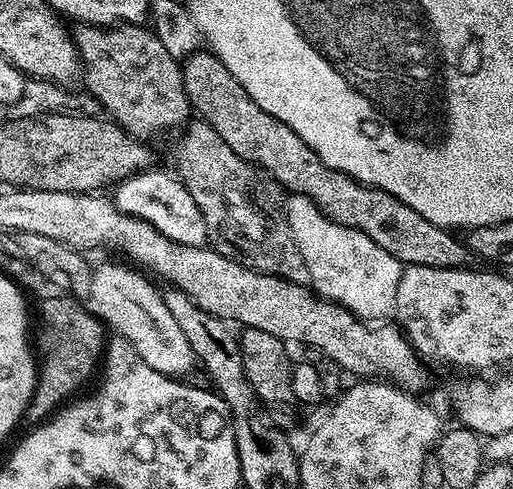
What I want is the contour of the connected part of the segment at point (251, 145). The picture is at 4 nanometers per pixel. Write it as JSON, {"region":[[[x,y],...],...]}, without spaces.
{"region":[[[199,50],[182,63],[184,88],[192,109],[208,123],[241,158],[262,167],[273,176],[286,193],[309,196],[314,204],[335,222],[359,230],[371,238],[391,258],[403,266],[439,266],[440,268],[464,268],[474,263],[475,257],[460,235],[448,228],[427,222],[423,214],[415,214],[411,206],[399,202],[391,194],[361,184],[348,172],[331,168],[287,124],[255,104],[243,86],[220,59],[207,50]]]}

